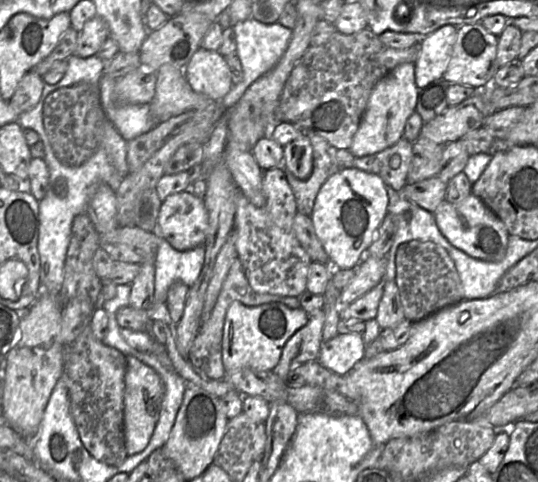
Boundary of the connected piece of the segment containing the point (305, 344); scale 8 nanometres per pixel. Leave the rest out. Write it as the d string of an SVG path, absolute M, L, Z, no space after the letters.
M322 308L309 315L307 324L287 340L278 364L272 369L274 374L284 382L290 371L304 363L318 359L323 344L322 329L325 313Z

